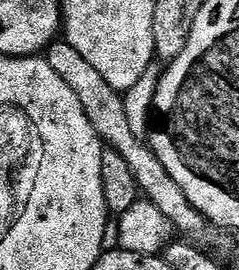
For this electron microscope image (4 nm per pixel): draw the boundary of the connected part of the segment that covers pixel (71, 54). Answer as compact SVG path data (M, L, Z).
M56 41L47 48L45 63L53 69L53 73L61 77L61 81L65 81L65 85L69 85L69 89L73 89L73 93L77 93L77 101L81 101L81 109L85 109L92 131L99 134L108 148L125 157L133 177L137 177L137 185L146 202L157 205L157 209L161 209L161 213L165 213L165 217L169 217L172 226L178 230L180 227L183 231L199 231L205 227L203 214L185 197L181 185L169 177L165 165L161 165L150 145L133 133L129 118L126 117L126 101L121 92L113 89L113 85L109 85L109 81L105 81L105 77L101 77L101 73L97 73L97 69L93 69L93 65L89 65L89 61L85 61L85 57L81 57L81 53L77 53L77 49L73 49L73 45L66 41Z

